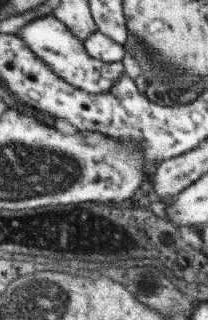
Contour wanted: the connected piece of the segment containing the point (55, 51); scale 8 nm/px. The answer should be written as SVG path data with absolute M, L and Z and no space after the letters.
M52 16L42 18L42 20L38 18L38 20L24 24L16 35L26 45L26 48L36 55L36 58L43 60L51 68L58 78L88 94L107 93L122 76L123 67L120 61L108 63L90 58L83 49L83 43L64 24Z

